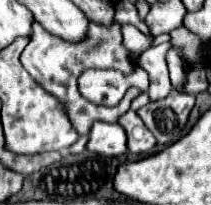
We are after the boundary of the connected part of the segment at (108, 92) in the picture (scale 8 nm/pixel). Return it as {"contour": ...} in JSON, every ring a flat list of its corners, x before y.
{"contour":[[143,67,125,77,119,71,95,71,89,69,79,77,79,91,87,95,91,103,97,105,117,105,129,87,139,87,147,91,149,77]]}

